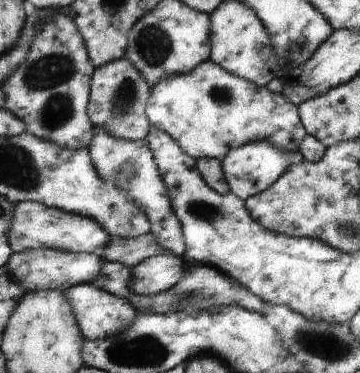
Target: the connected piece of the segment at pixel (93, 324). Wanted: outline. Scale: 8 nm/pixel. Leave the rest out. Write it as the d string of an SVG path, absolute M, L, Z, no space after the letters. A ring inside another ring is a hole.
M92 282L69 287L64 291L64 297L68 297L68 303L72 305L72 311L79 322L80 333L90 341L102 341L106 337L116 337L124 333L136 319L135 306L128 298L119 298L111 293L98 289Z

